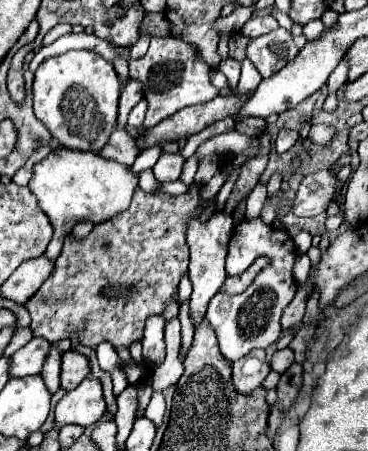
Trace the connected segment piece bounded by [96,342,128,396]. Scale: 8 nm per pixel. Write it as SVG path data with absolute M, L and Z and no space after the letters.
M102 342L102 344L96 348L96 356L98 356L100 368L112 376L112 382L114 382L114 394L118 396L118 394L128 386L126 372L124 372L124 366L122 366L120 356L116 354L116 350L112 348L110 342Z

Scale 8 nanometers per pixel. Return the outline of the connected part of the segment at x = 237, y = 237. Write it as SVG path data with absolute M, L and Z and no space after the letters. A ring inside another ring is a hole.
M262 218L242 220L234 228L234 234L230 238L226 272L230 276L242 274L256 260L256 256L268 256L272 264L266 270L262 270L242 294L226 294L226 292L214 294L206 312L206 320L218 336L220 352L230 362L240 360L254 348L268 348L282 336L282 328L280 328L282 310L292 302L298 288L292 274L296 262L296 244L286 230L272 228L264 224ZM256 250L260 250L260 254L256 254Z

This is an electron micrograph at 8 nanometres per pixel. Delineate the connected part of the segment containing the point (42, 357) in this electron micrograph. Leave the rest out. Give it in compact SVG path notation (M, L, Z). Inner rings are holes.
M32 338L24 348L20 348L10 360L10 376L28 376L28 374L38 374L42 370L42 364L46 362L46 356L50 354L52 342Z

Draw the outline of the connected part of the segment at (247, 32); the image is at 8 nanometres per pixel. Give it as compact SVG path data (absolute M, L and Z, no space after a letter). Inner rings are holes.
M266 16L266 18L250 18L248 22L242 24L240 28L240 34L246 36L246 38L258 38L258 36L264 36L266 32L272 32L278 28L278 22L274 16Z

